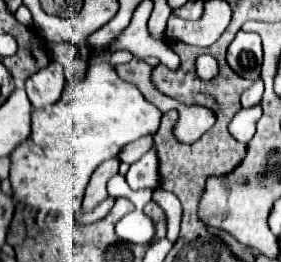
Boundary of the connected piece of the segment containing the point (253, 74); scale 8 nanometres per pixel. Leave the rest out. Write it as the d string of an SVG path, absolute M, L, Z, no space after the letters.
M238 31L236 39L228 47L228 65L244 79L256 81L260 77L260 61L262 61L262 43L258 33Z

